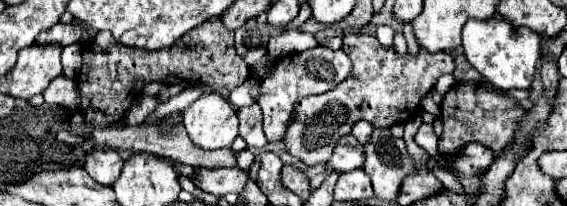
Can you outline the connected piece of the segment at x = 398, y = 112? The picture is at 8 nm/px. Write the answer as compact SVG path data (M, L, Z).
M346 34L342 48L354 62L350 76L326 94L298 100L294 118L290 120L290 132L282 138L288 154L306 166L326 164L338 140L350 134L358 120L368 120L374 128L390 128L410 120L420 110L422 98L434 88L436 80L442 74L454 72L454 60L448 52L432 54L420 50L418 56L398 56L394 48L380 46L376 36L368 34Z

